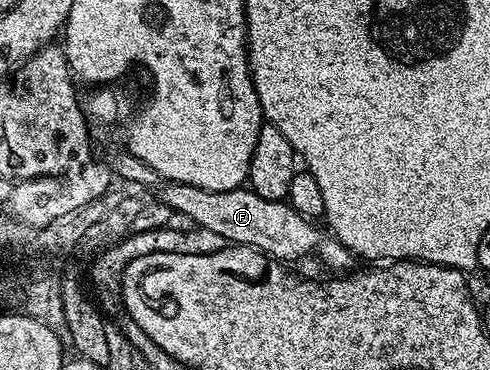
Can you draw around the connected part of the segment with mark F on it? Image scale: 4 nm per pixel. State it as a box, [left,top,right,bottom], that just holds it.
[160,181,356,273]

